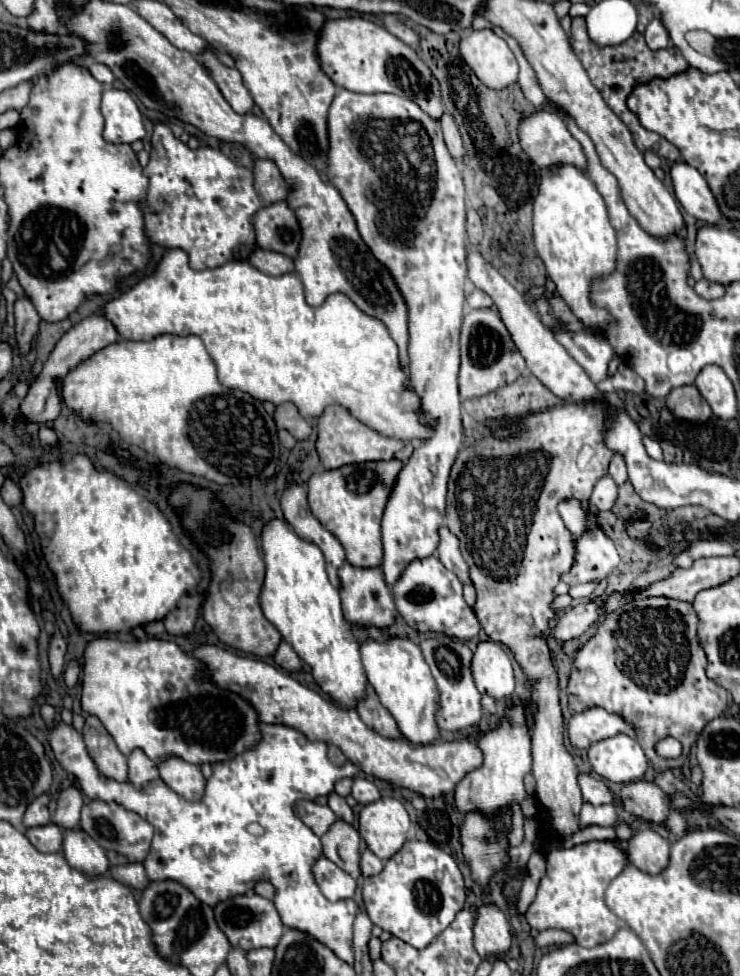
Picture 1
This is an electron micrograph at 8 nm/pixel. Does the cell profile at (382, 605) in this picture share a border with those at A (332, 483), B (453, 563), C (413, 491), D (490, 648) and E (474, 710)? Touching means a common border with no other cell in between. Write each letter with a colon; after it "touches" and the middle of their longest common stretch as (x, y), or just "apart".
A: touches (361, 567)
B: apart
C: touches (384, 578)
D: apart
E: apart

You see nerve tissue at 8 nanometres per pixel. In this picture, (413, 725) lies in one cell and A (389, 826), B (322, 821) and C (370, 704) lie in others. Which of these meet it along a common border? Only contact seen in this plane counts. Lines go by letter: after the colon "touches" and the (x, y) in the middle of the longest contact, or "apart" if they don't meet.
A: apart
B: apart
C: touches (385, 707)

